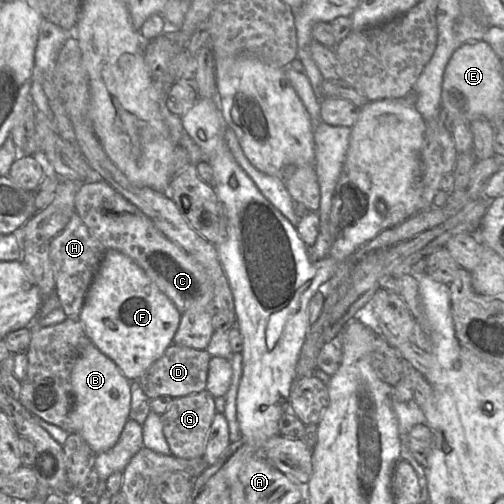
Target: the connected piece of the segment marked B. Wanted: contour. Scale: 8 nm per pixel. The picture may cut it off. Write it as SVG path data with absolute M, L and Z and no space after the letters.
M88 344L72 368L71 385L74 401L70 418L75 433L80 435L96 454L109 450L117 442L125 423L130 418L131 381L107 355L99 351L94 344Z

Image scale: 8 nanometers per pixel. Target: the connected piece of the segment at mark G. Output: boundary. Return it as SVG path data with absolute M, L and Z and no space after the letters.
M207 390L173 398L167 410L160 415L163 433L171 455L184 459L203 457L206 440L216 412L215 399Z

